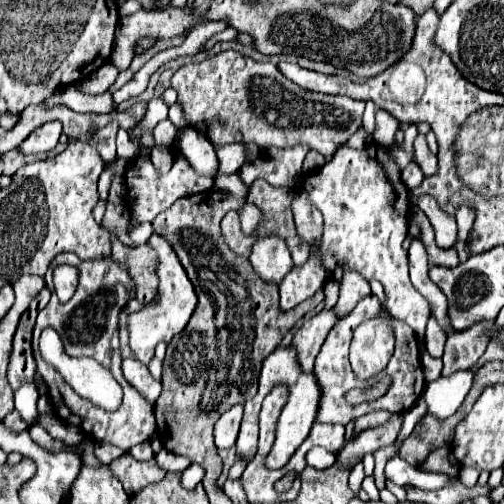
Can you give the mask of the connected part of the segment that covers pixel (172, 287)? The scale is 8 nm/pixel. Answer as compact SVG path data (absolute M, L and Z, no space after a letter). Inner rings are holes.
M151 235L151 239L147 243L157 253L157 267L155 267L155 275L157 275L157 281L159 281L157 295L141 311L129 313L129 317L127 317L129 347L135 353L135 359L139 359L145 365L149 365L149 361L155 357L157 343L161 343L161 341L169 343L177 333L181 333L185 329L185 325L191 319L191 313L195 311L195 305L197 305L195 287L191 285L181 261L177 259L171 245L159 235Z

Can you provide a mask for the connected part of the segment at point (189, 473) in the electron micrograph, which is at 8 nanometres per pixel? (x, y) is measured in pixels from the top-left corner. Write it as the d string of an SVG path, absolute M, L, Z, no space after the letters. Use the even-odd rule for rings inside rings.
M193 463L181 471L181 485L185 489L193 489L201 479L203 479L203 467L197 463Z

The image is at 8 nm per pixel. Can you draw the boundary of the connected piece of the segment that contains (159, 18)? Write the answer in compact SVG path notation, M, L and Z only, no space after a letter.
M167 7L167 9L155 9L155 11L141 9L135 15L121 17L119 29L115 29L111 63L117 69L127 69L139 39L175 37L175 35L181 35L191 25L193 25L191 7L185 7L185 9Z

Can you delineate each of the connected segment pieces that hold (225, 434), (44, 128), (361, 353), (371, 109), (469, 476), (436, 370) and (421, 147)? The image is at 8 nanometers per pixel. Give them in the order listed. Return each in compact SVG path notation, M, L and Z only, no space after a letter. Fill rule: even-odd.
M235 405L219 417L219 421L215 423L215 445L219 449L235 445L241 417L243 417L243 405Z
M59 121L43 123L17 149L23 155L43 155L43 153L49 153L55 149L59 135L61 135L61 123Z
M378 319L361 323L351 339L349 360L355 375L368 380L387 365L393 353L393 331L390 323Z
M367 105L365 113L363 113L363 129L367 133L375 131L375 105Z
M463 467L459 472L459 478L462 476L461 483L468 488L475 486L478 482L479 472L479 470L472 467Z
M421 350L421 363L424 369L424 377L427 382L434 381L441 376L441 371L443 368L441 358L432 358L426 350Z
M418 134L414 141L415 158L421 165L425 175L433 175L437 171L437 157L429 151L426 136Z

